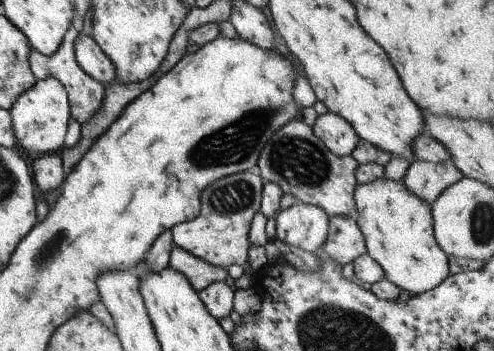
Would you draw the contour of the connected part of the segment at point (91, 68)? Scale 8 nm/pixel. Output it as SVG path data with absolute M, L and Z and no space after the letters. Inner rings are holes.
M90 35L82 36L74 42L73 50L76 63L88 76L103 85L116 79L115 67Z

